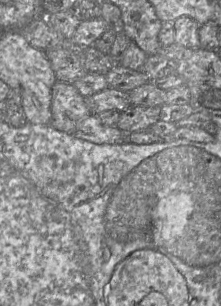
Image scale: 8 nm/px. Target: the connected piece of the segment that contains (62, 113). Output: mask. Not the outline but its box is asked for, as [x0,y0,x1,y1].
[51,81,92,134]

